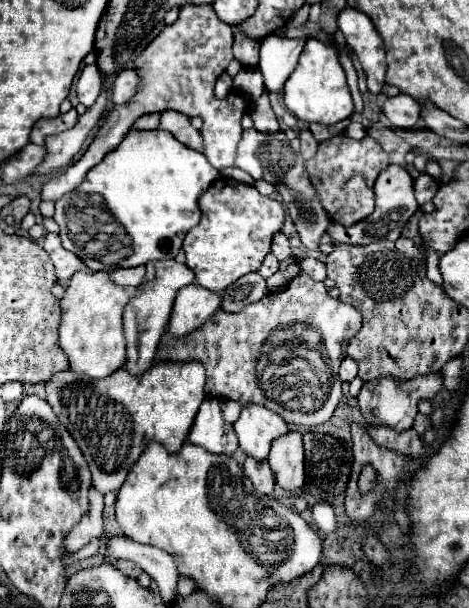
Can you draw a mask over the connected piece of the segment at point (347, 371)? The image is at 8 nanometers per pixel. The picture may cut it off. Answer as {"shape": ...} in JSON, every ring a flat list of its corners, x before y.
{"shape":[[345,357,343,363,341,363,341,369,339,369,339,377,343,381,353,381,357,377,357,363,351,359,351,357]]}

